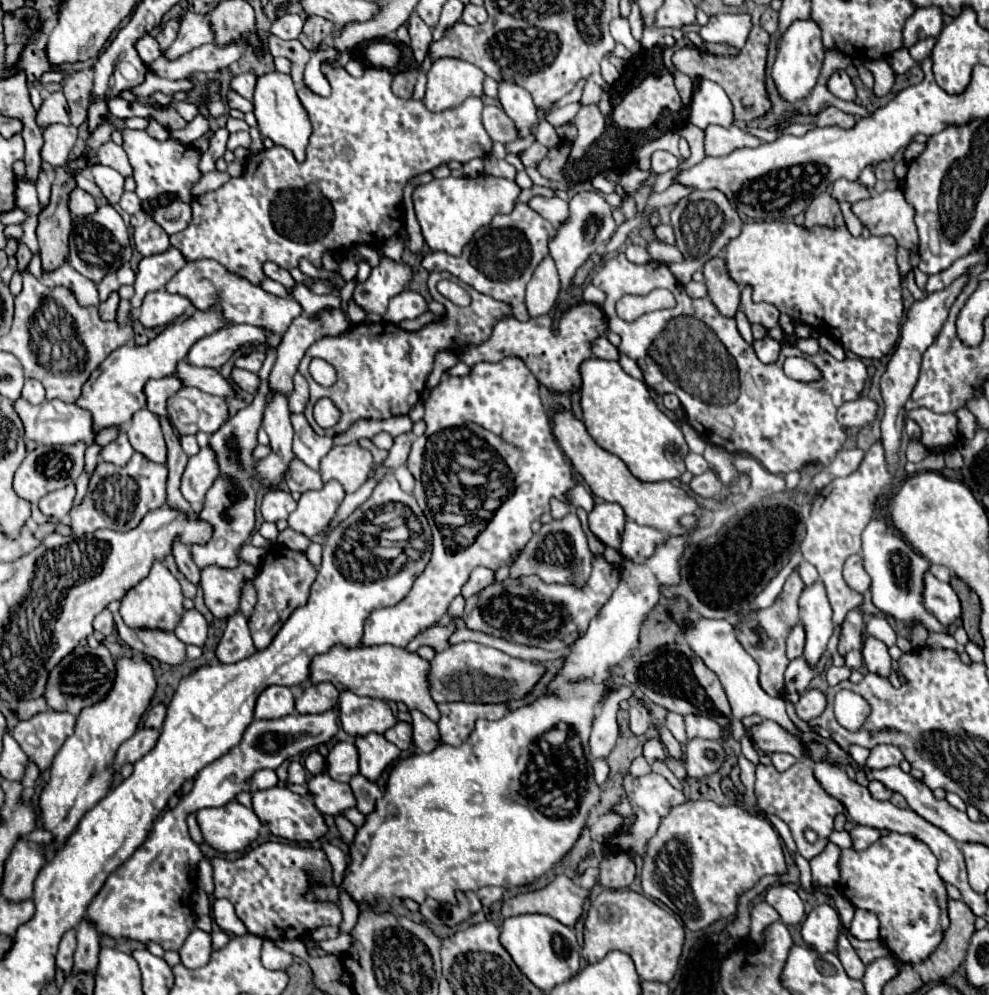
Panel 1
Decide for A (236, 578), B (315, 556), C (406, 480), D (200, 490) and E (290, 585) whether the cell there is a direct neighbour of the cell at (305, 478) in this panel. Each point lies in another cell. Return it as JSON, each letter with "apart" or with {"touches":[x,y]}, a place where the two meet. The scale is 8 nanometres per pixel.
{"A":"apart","B":"apart","C":"apart","D":"apart","E":"apart"}

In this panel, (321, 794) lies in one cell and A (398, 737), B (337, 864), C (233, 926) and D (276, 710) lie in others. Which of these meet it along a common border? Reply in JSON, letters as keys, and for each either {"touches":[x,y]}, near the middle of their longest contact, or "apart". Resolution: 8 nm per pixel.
{"A":"apart","B":"apart","C":"apart","D":"apart"}

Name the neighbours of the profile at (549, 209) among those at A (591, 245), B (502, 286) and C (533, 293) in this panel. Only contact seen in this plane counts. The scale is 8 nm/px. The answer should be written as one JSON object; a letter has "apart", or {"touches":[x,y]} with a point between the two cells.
{"A":{"touches":[567,216]},"B":{"touches":[541,215]},"C":"apart"}

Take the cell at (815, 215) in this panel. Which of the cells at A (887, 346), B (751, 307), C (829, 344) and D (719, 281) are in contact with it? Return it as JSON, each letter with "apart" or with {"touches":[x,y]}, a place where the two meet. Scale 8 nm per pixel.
{"A":{"touches":[822,224]},"B":"apart","C":"apart","D":"apart"}

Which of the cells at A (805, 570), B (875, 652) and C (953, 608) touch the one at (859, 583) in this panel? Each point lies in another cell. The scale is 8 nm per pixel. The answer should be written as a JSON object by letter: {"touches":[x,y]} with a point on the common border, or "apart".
{"A":"apart","B":"apart","C":"apart"}

